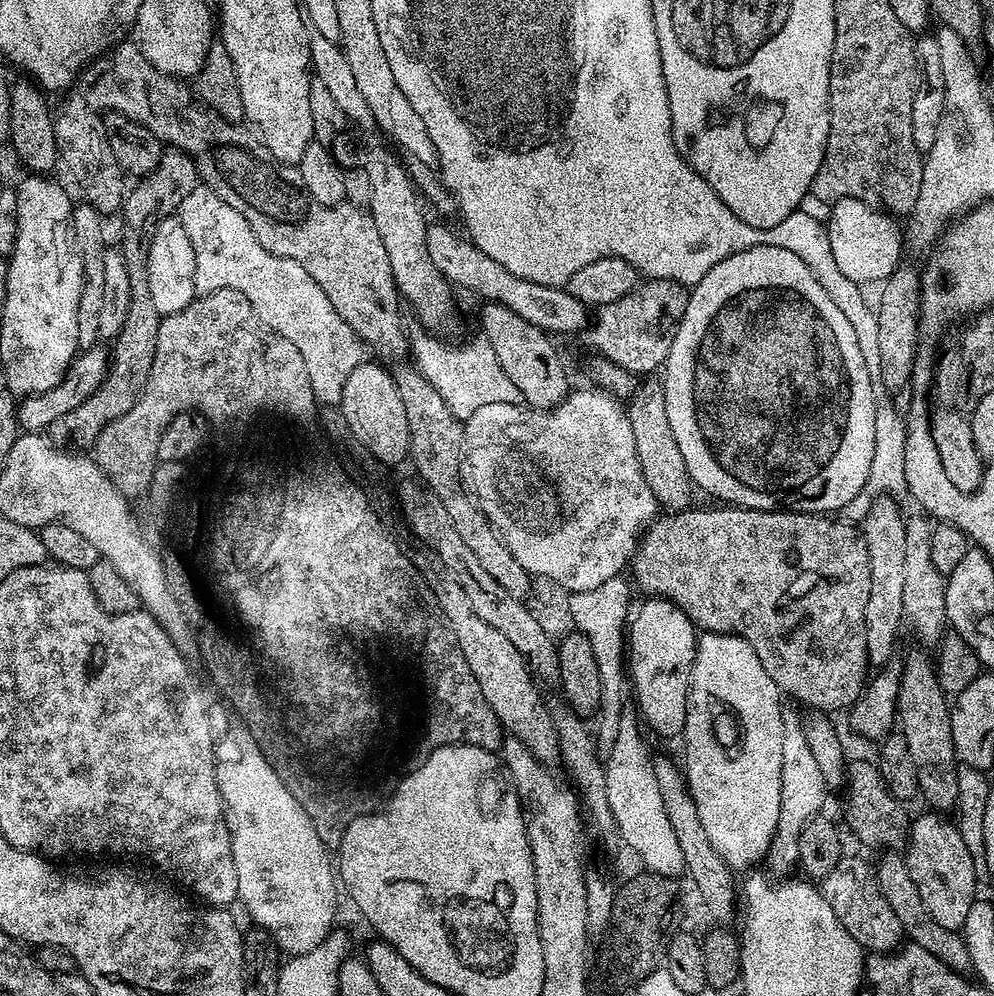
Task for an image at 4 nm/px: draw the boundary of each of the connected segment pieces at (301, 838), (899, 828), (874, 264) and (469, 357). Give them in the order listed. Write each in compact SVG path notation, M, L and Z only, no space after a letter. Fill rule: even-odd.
M235 723L226 725L221 732L219 729L212 749L216 763L216 785L224 803L228 832L232 836L234 871L238 873L238 900L241 905L244 903L251 923L269 932L281 953L289 957L306 954L317 948L337 923L338 876L334 871L334 860L328 857L331 856L330 849L322 842L322 838L318 838L318 830L314 830L310 814L306 814L290 790L286 790L262 754L258 742L254 742L243 723Z
M856 760L846 768L846 793L848 792L848 820L852 823L852 832L864 844L877 844L880 850L900 850L907 845L910 816L904 813L905 805L893 798L888 783L880 773L879 767L868 760Z
M842 198L832 204L826 225L830 234L830 250L838 262L838 270L861 286L879 285L902 263L902 228L889 213L872 208L858 198Z
M476 334L473 340L468 340L465 344L447 344L444 340L435 340L432 337L435 335L424 335L428 336L411 337L411 359L415 368L442 394L442 398L446 398L459 420L467 420L470 414L474 414L474 410L490 406L490 402L518 404L523 401L522 390L518 390L518 386L510 382L506 370L498 366L498 358L484 335Z

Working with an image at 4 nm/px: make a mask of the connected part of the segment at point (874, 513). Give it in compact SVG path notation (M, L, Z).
M891 495L881 496L870 508L870 514L862 521L862 531L866 550L870 554L870 599L866 602L866 648L868 663L872 666L884 666L892 656L892 647L896 644L896 635L902 629L904 607L902 593L906 571L906 526L905 517L900 516L900 508Z

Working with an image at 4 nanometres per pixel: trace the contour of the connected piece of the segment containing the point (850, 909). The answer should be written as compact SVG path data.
M845 855L830 870L830 874L822 881L822 891L826 902L830 902L830 910L838 914L838 922L846 926L846 934L860 943L860 947L872 954L887 954L899 949L904 931L902 922L898 922L898 914L894 914L890 902L880 892L876 868L868 865L860 856Z

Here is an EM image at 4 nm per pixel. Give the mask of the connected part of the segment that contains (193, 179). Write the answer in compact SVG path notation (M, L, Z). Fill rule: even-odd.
M175 150L163 153L156 169L149 176L141 176L136 184L127 189L124 197L122 217L124 229L120 236L124 241L118 244L124 256L126 270L130 276L130 310L126 312L126 322L122 322L122 330L110 344L110 363L108 375L90 394L87 406L76 408L70 414L58 418L58 422L50 425L46 432L53 441L88 440L95 441L96 436L114 418L120 418L138 402L142 390L146 390L146 382L150 378L150 370L154 366L156 353L156 335L162 317L154 310L154 302L150 295L150 278L148 277L148 259L150 258L150 242L154 238L154 230L179 209L181 202L190 194L190 190L198 187L196 166L187 155Z

